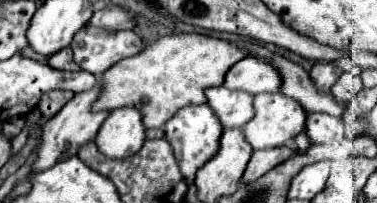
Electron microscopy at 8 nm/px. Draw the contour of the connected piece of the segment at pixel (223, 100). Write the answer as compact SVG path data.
M224 85L208 87L204 93L224 127L242 127L254 117L254 95L250 93L232 91Z

